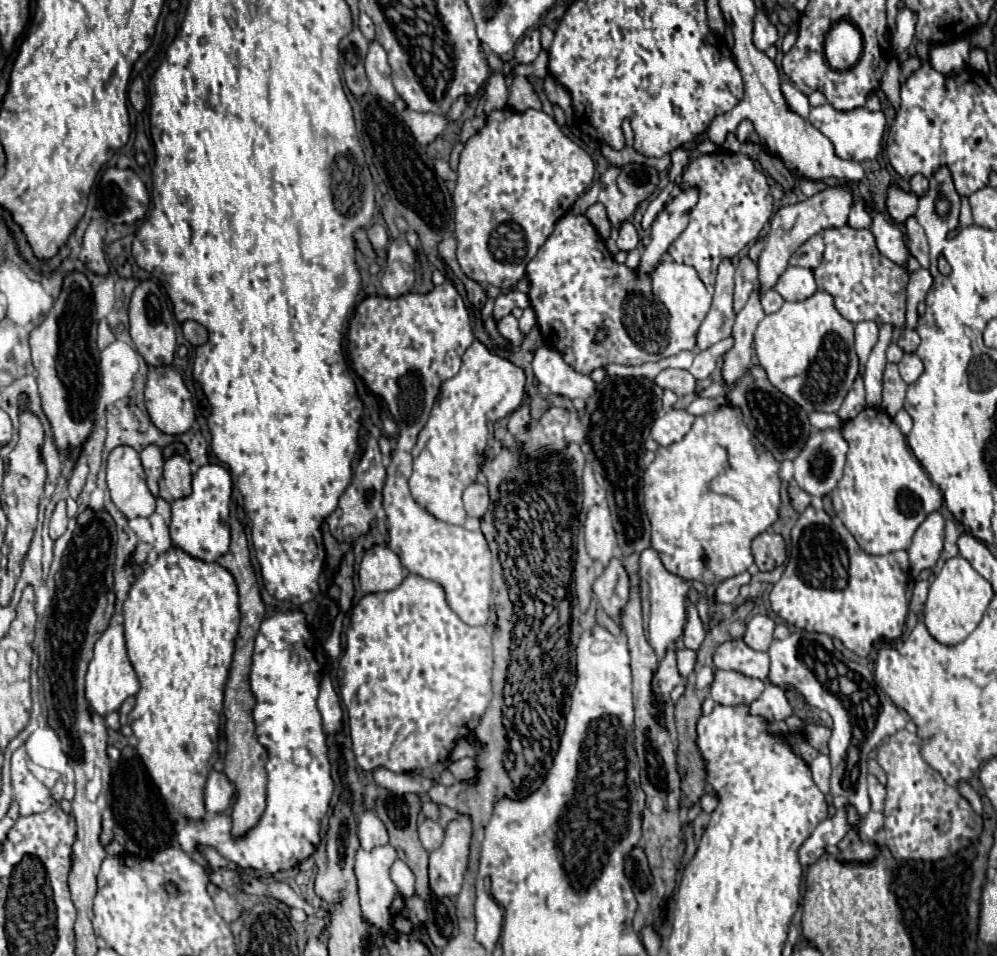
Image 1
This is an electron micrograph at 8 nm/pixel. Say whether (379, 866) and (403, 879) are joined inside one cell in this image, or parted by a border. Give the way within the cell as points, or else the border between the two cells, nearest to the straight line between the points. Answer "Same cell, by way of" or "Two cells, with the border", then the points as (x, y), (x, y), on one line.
Two cells, with the border (398, 859), (393, 862), (389, 870), (391, 880), (397, 887), (398, 895)

